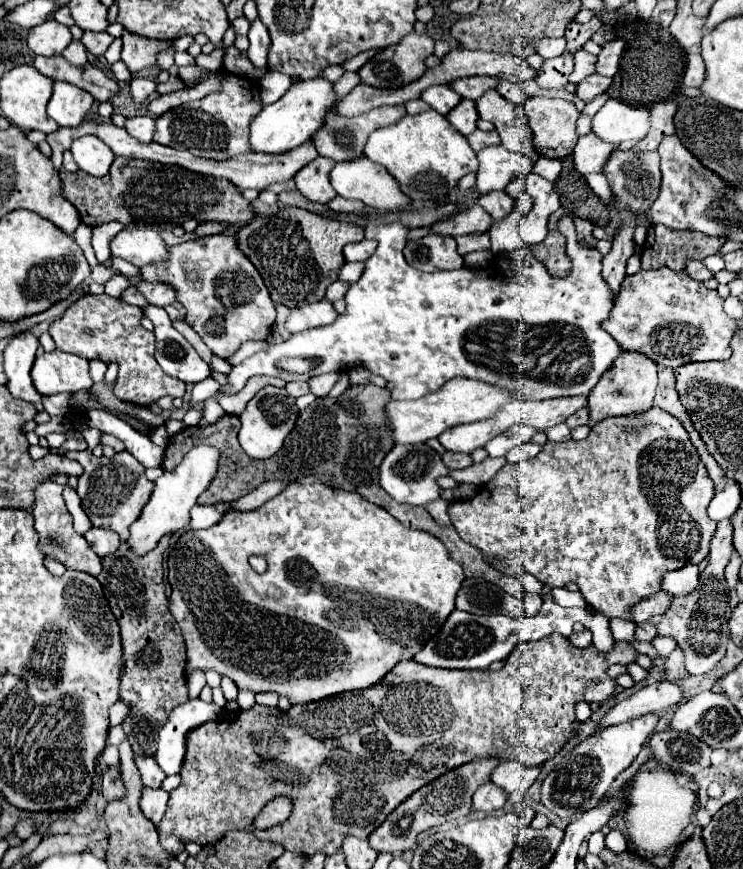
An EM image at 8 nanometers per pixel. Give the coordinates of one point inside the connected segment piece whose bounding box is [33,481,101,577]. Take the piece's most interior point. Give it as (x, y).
(53, 522)

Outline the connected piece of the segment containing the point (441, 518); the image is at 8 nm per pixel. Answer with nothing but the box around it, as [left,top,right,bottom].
[425,499,453,525]

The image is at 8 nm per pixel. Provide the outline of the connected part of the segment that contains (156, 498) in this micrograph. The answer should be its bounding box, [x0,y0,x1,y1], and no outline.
[127,443,219,555]

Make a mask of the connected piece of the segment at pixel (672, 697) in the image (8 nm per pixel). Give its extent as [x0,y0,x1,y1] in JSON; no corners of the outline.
[601,681,683,727]

